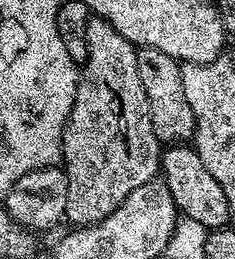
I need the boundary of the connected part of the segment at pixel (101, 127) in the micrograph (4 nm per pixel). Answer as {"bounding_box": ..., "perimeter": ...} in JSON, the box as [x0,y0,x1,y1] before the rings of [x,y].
{"bounding_box":[61,17,161,227],"perimeter":[[[92,17],[87,23],[87,60],[81,65],[77,97],[63,130],[61,166],[67,172],[66,222],[75,227],[87,227],[109,217],[141,185],[152,182],[161,171],[161,144],[153,133],[153,121],[149,113],[149,97],[145,97],[145,85],[137,77],[137,48],[113,25]]]}

